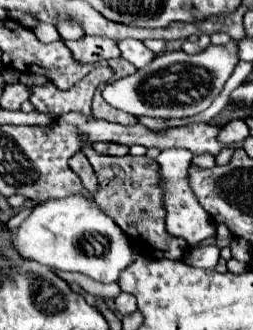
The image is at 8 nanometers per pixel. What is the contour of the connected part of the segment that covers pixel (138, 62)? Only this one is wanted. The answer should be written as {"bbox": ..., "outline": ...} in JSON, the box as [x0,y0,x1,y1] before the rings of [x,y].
{"bbox":[117,39,155,67],"outline":[[[123,39],[117,43],[121,49],[121,57],[127,59],[129,63],[133,63],[135,67],[147,67],[147,63],[151,63],[151,59],[155,59],[155,53],[151,49],[145,47],[143,41],[135,41],[135,39]]]}

